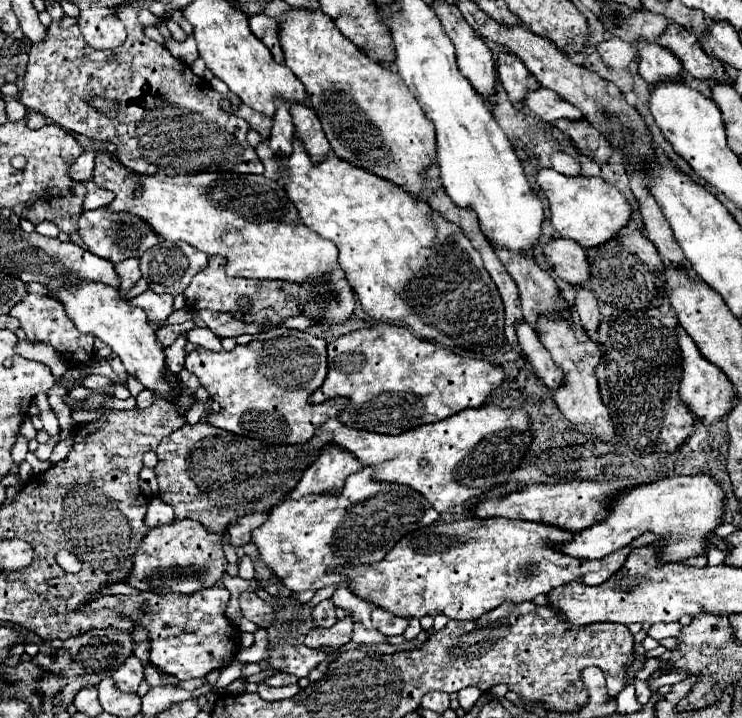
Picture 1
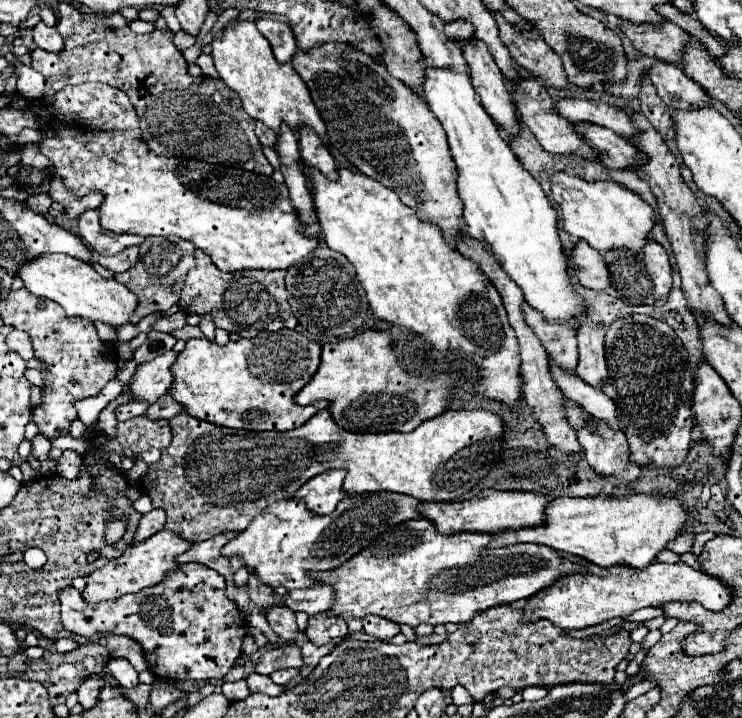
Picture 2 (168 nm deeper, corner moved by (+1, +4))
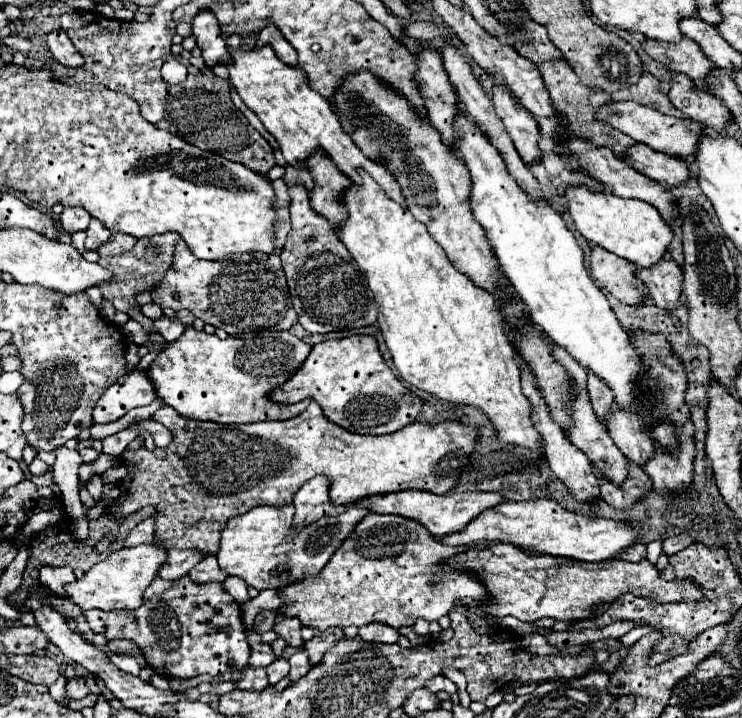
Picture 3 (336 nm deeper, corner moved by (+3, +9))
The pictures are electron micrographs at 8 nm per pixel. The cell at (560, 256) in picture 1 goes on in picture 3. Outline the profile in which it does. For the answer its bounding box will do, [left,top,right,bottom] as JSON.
[592,246,648,306]

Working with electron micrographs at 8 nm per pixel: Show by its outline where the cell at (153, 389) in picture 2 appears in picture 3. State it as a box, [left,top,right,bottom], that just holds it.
[94,370,156,424]

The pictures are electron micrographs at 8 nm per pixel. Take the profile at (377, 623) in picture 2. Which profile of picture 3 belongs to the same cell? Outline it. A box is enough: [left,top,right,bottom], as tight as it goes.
[358,624,400,644]

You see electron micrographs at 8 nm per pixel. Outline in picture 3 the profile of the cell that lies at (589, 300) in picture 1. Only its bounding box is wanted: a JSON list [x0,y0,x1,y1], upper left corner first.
[588,372,614,424]

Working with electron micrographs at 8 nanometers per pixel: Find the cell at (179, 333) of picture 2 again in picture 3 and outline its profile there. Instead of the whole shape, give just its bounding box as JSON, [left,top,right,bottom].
[152,316,184,342]

